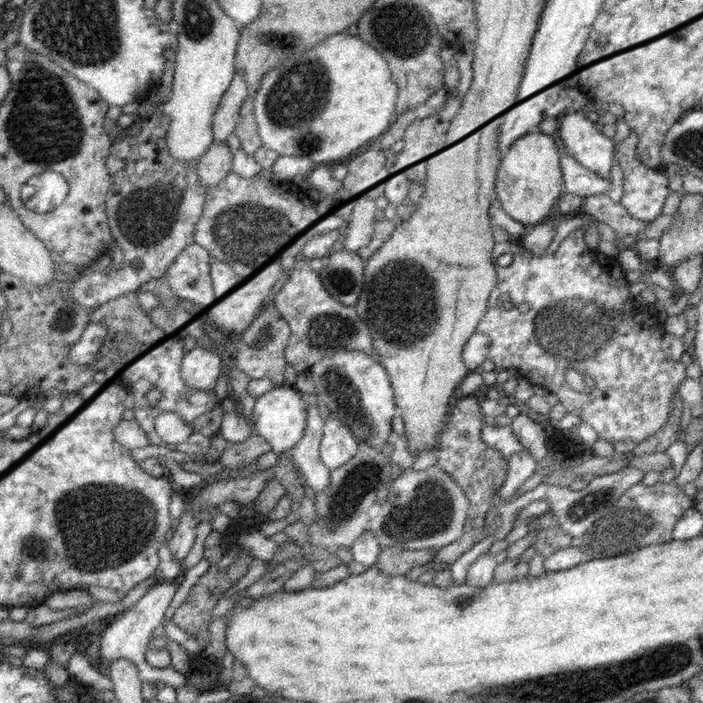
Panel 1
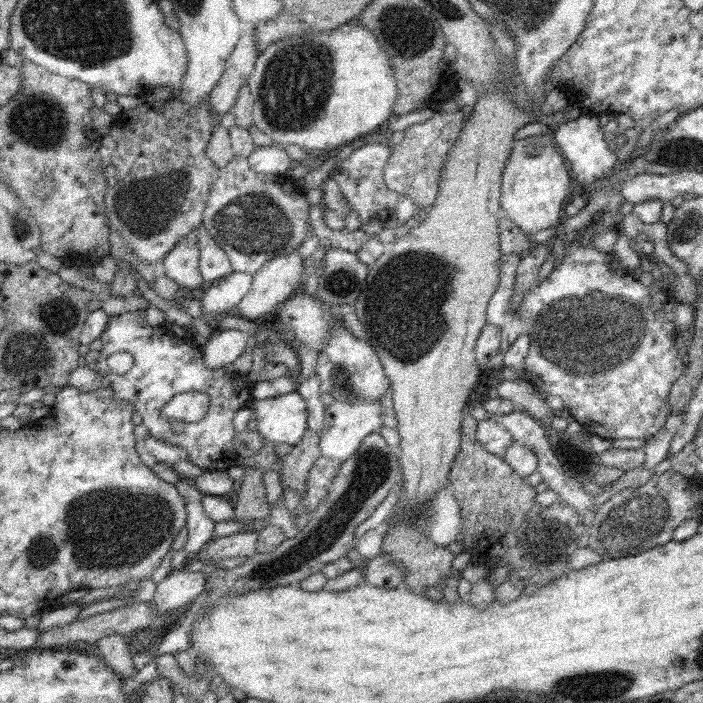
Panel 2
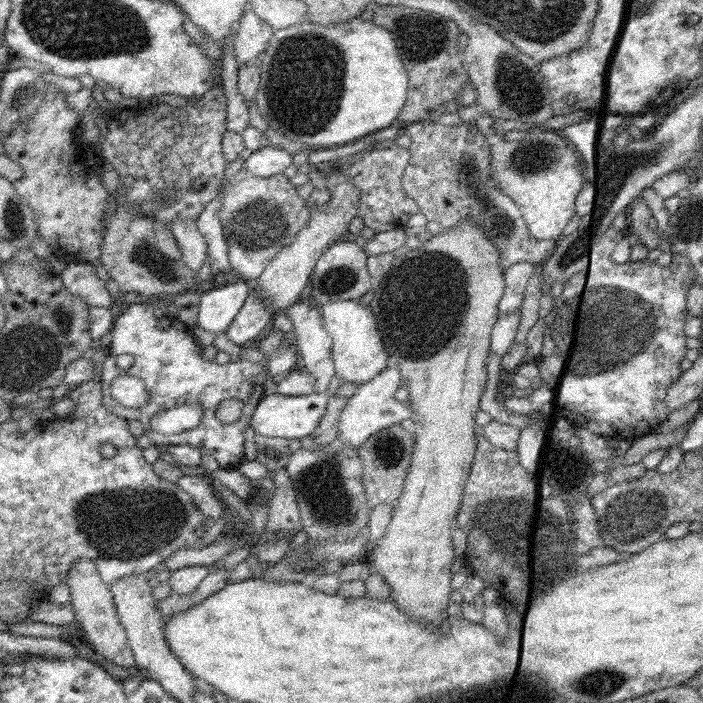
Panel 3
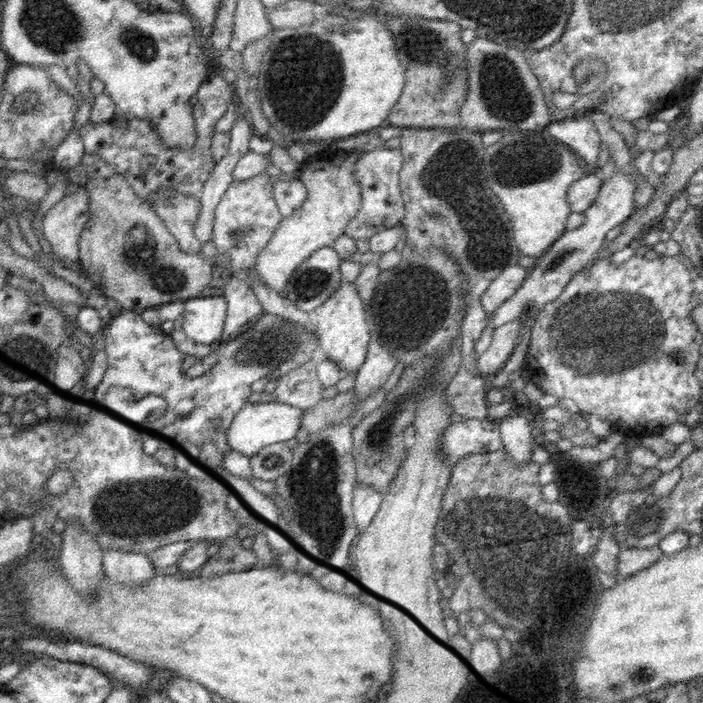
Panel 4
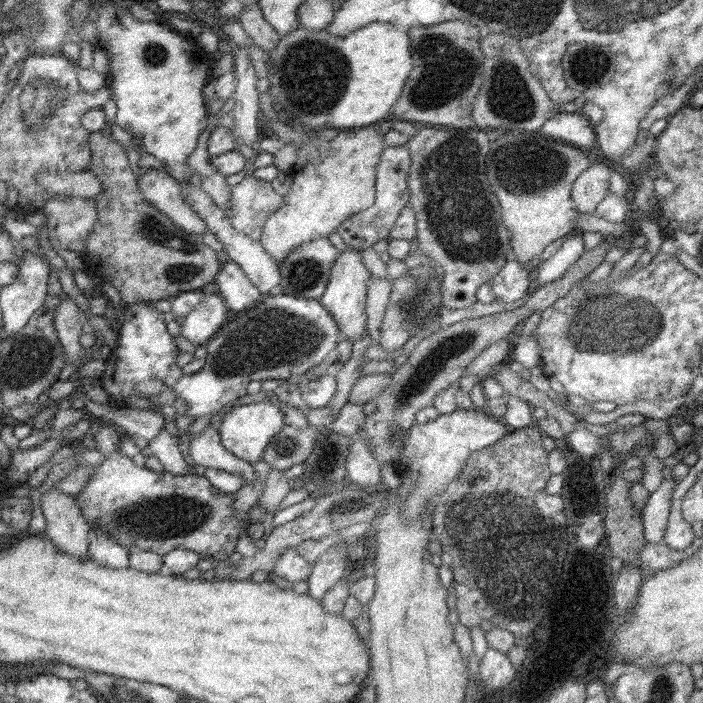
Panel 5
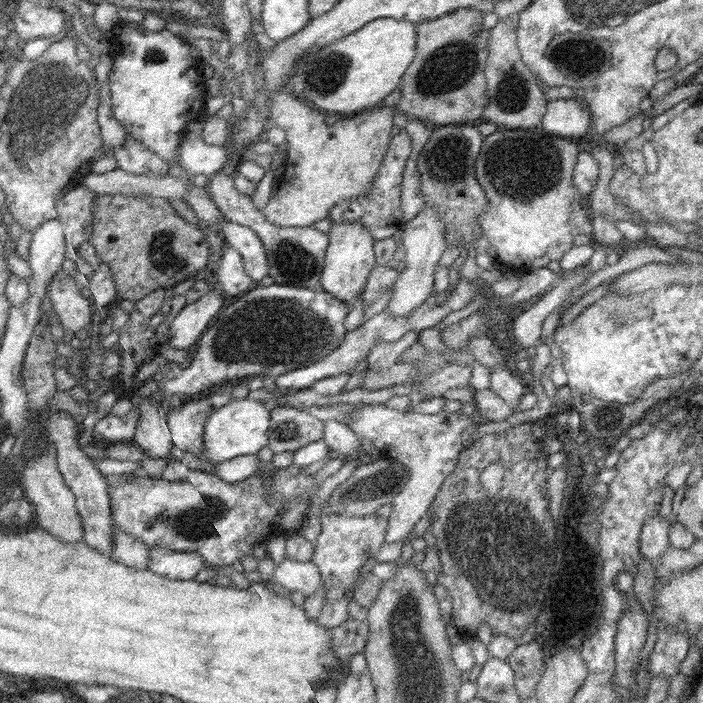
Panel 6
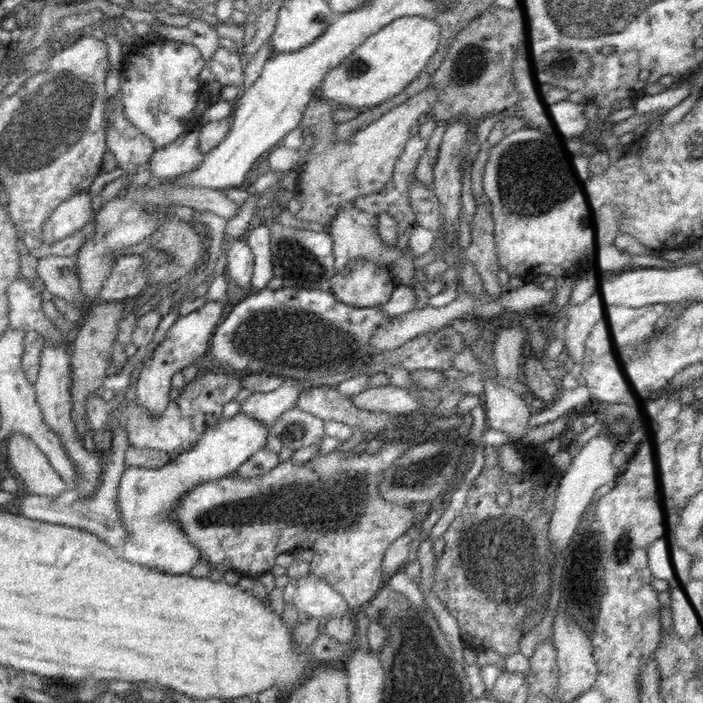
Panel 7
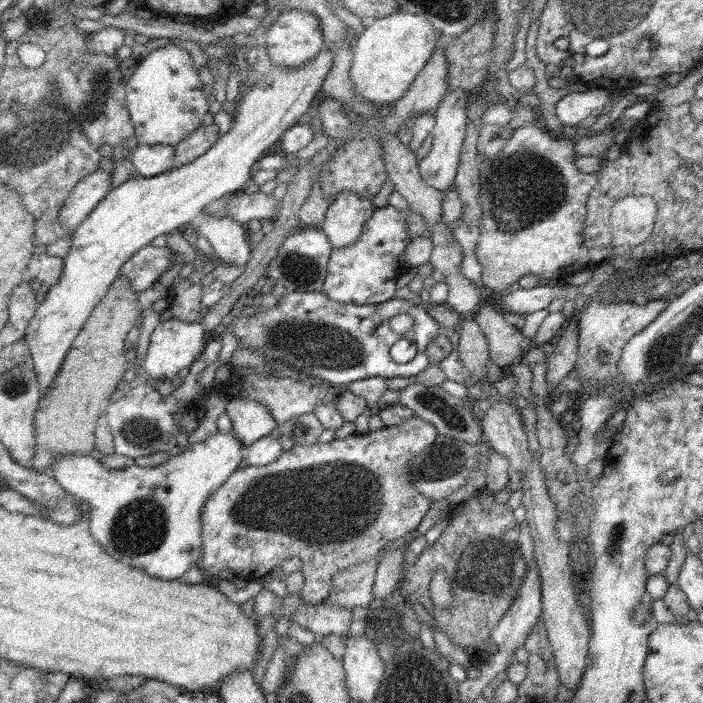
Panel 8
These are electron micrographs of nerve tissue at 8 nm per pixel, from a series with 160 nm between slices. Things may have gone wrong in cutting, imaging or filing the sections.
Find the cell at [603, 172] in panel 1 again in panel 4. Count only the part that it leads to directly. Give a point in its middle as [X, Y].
[580, 135]

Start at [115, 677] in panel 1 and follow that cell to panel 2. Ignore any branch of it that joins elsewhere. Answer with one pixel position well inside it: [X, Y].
[116, 650]

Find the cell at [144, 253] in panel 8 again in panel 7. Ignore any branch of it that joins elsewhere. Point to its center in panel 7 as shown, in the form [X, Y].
[127, 277]

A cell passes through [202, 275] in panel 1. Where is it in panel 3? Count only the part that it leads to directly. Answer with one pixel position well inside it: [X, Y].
[191, 242]

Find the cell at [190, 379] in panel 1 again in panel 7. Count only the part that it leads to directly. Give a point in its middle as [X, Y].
[239, 262]

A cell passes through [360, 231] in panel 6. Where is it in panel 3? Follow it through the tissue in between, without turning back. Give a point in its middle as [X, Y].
[358, 354]

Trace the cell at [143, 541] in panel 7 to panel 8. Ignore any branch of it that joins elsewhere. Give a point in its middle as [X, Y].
[151, 518]

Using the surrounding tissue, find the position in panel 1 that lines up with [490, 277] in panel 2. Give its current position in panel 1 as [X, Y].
[487, 272]

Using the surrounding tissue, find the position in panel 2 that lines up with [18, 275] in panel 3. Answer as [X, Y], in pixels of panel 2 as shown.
[16, 275]

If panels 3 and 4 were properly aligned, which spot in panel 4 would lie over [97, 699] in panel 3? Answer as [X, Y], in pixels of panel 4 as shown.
[98, 690]

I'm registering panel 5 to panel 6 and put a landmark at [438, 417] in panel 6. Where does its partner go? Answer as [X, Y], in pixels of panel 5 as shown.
[442, 423]

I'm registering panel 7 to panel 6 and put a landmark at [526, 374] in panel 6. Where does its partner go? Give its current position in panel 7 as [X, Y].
[541, 376]

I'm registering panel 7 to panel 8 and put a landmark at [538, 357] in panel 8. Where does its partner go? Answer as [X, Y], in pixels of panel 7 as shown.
[549, 353]

